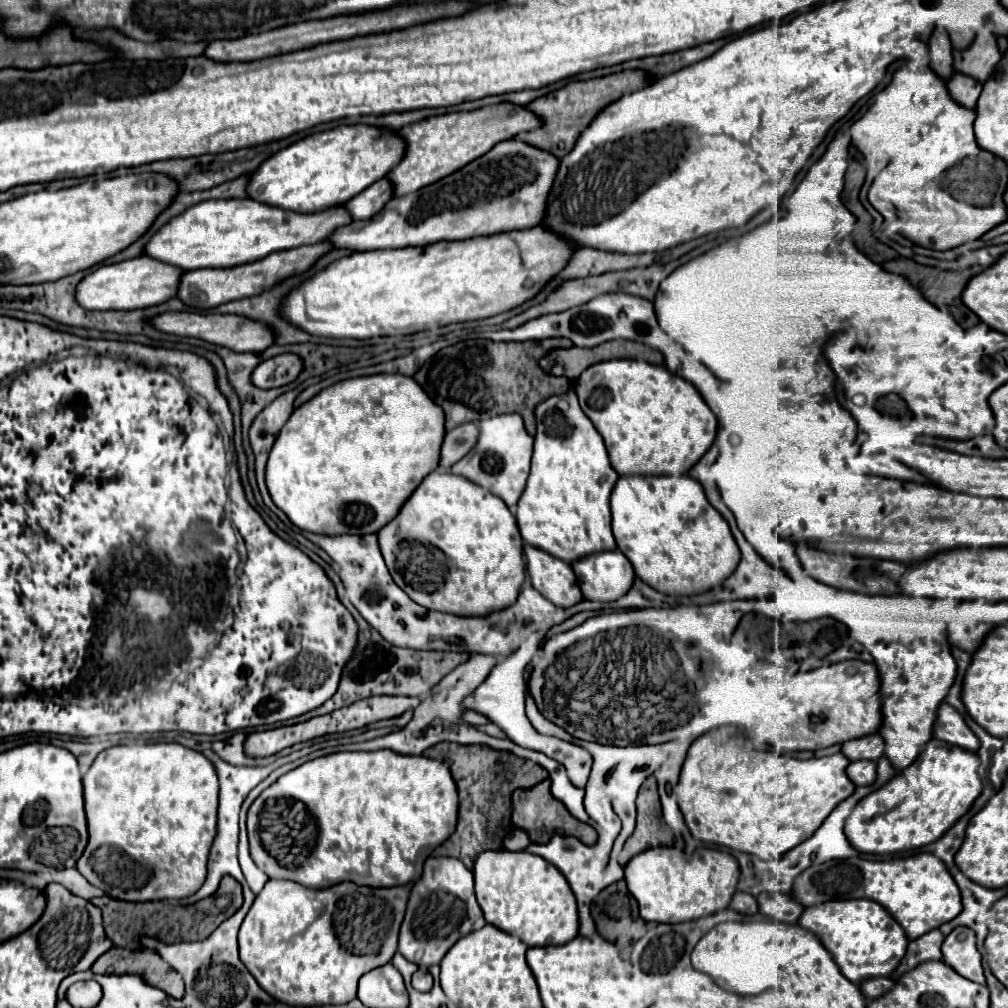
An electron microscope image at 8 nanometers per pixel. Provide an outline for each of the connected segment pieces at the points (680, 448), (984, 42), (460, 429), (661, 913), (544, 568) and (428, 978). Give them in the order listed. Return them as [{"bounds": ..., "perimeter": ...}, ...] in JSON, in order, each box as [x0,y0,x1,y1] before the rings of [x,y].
[{"bounds":[575,360,717,476],"perimeter":[[[609,360],[589,366],[577,384],[575,392],[587,418],[601,434],[611,466],[619,476],[667,476],[685,474],[709,450],[715,440],[717,418],[695,390],[695,386],[663,366],[647,364],[645,360]]]},{"bounds":[953,30,1001,84],"perimeter":[[[987,30],[979,32],[975,36],[969,50],[961,50],[961,52],[955,50],[953,52],[955,72],[971,76],[981,84],[991,78],[991,74],[995,72],[995,66],[997,66],[999,60],[1001,60],[1001,52],[997,48],[997,40]]]},{"bounds":[441,422,479,470],"perimeter":[[[467,422],[457,426],[455,430],[445,434],[445,442],[441,448],[441,470],[459,462],[475,444],[479,436],[479,426],[475,422]]]},{"bounds":[623,846,739,924],"perimeter":[[[657,846],[633,856],[623,870],[627,888],[639,902],[641,918],[667,924],[697,920],[727,908],[739,882],[737,860],[711,848],[699,848],[689,856],[677,848]]]},{"bounds":[525,544,583,608],"perimeter":[[[525,544],[525,558],[533,588],[547,600],[561,608],[569,608],[583,600],[577,576],[569,564],[553,558],[543,550],[533,546],[529,548],[529,544]]]},{"bounds":[413,968,433,992],"perimeter":[[[419,968],[415,974],[413,974],[413,988],[419,990],[419,992],[429,992],[431,986],[433,986],[433,976],[429,974],[427,968]]]}]

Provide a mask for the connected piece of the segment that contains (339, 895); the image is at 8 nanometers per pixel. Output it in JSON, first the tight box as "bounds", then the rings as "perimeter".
{"bounds":[239,880,413,1004],"perimeter":[[[269,880],[257,894],[239,930],[241,962],[261,988],[283,1004],[347,1004],[357,998],[359,978],[369,970],[387,964],[397,952],[397,934],[403,922],[411,886],[413,884],[395,888],[369,888],[343,882],[325,890],[311,890],[291,880]]]}

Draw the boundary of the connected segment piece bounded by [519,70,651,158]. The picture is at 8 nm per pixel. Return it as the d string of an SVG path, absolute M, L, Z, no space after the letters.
M625 70L619 74L591 78L585 82L569 82L567 86L563 86L555 92L549 92L547 96L537 98L535 102L529 104L529 110L533 110L543 120L543 126L539 130L519 134L519 138L523 142L529 142L529 144L541 148L541 150L553 152L557 158L563 158L573 150L577 138L583 132L583 126L589 120L593 120L603 108L609 106L609 94L613 94L613 90L617 90L617 98L621 98L623 94L645 88L649 82L651 82L651 76L645 74L645 70Z

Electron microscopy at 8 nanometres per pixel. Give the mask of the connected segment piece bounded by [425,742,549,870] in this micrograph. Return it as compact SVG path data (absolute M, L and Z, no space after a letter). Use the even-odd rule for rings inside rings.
M443 742L437 744L429 750L425 750L425 756L443 760L451 774L453 780L457 782L459 790L459 824L453 836L441 844L439 848L433 850L433 856L453 856L461 860L469 870L473 868L473 862L477 854L485 850L501 850L503 848L503 838L511 830L511 794L517 788L531 788L539 782L543 782L549 772L525 758L519 758L511 752L497 752L489 746L461 746L461 744L451 744Z

